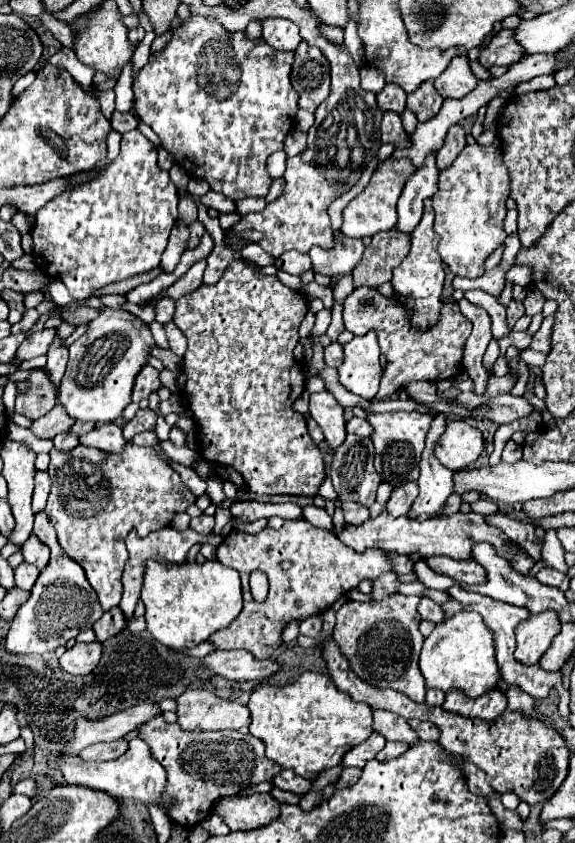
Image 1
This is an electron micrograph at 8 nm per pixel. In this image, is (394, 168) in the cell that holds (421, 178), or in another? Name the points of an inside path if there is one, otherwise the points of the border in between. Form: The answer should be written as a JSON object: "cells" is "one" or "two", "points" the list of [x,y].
{"cells":"two","points":[[395,228],[398,222],[398,199],[404,190],[408,177],[417,168]]}

